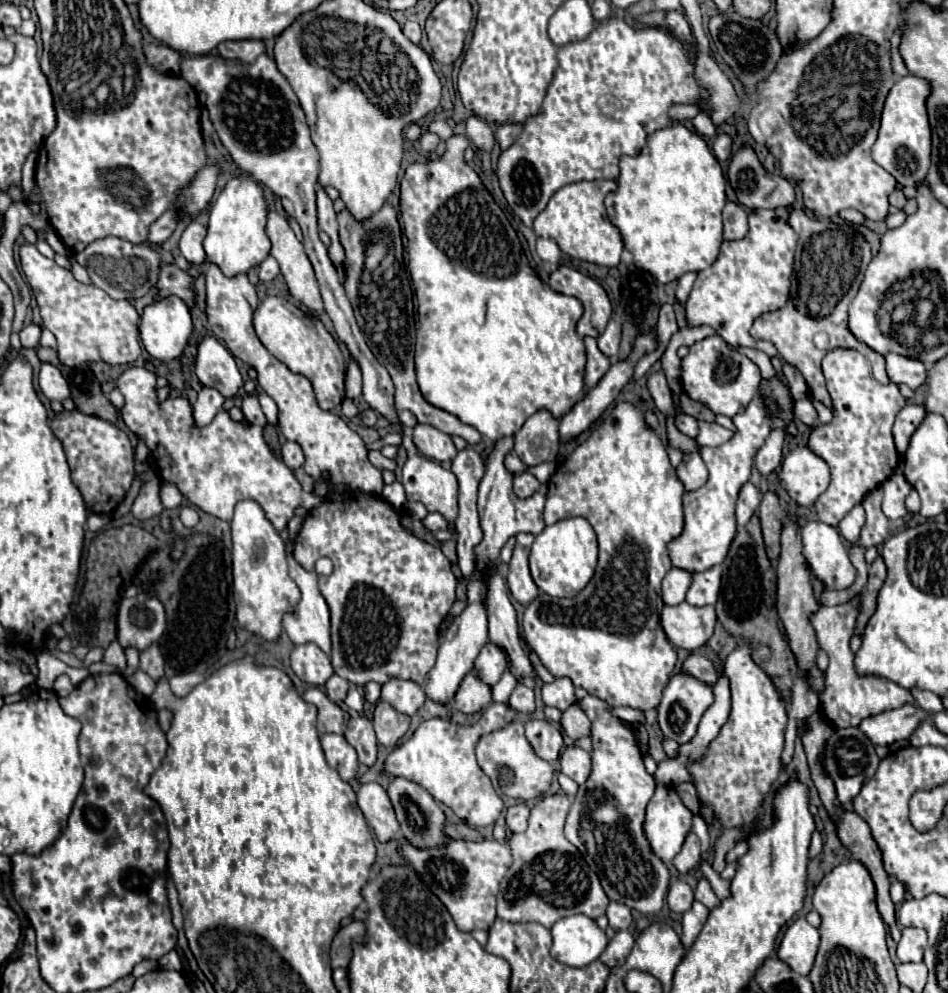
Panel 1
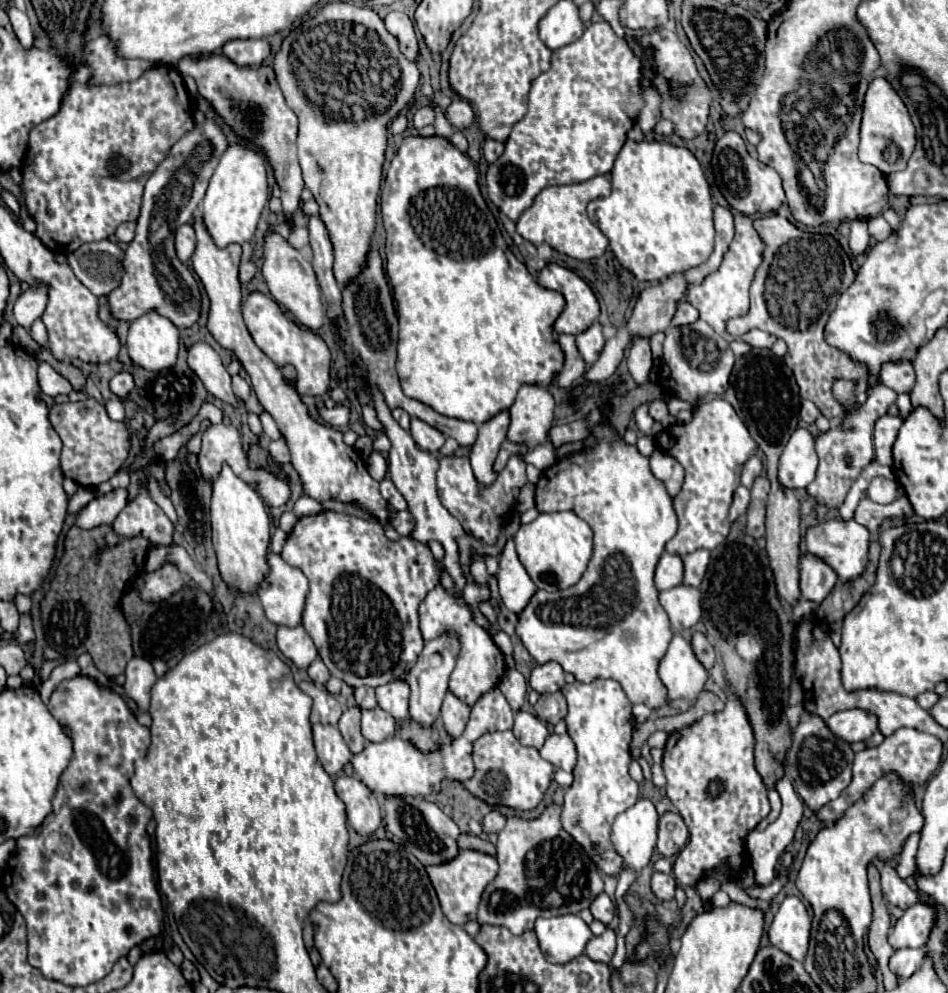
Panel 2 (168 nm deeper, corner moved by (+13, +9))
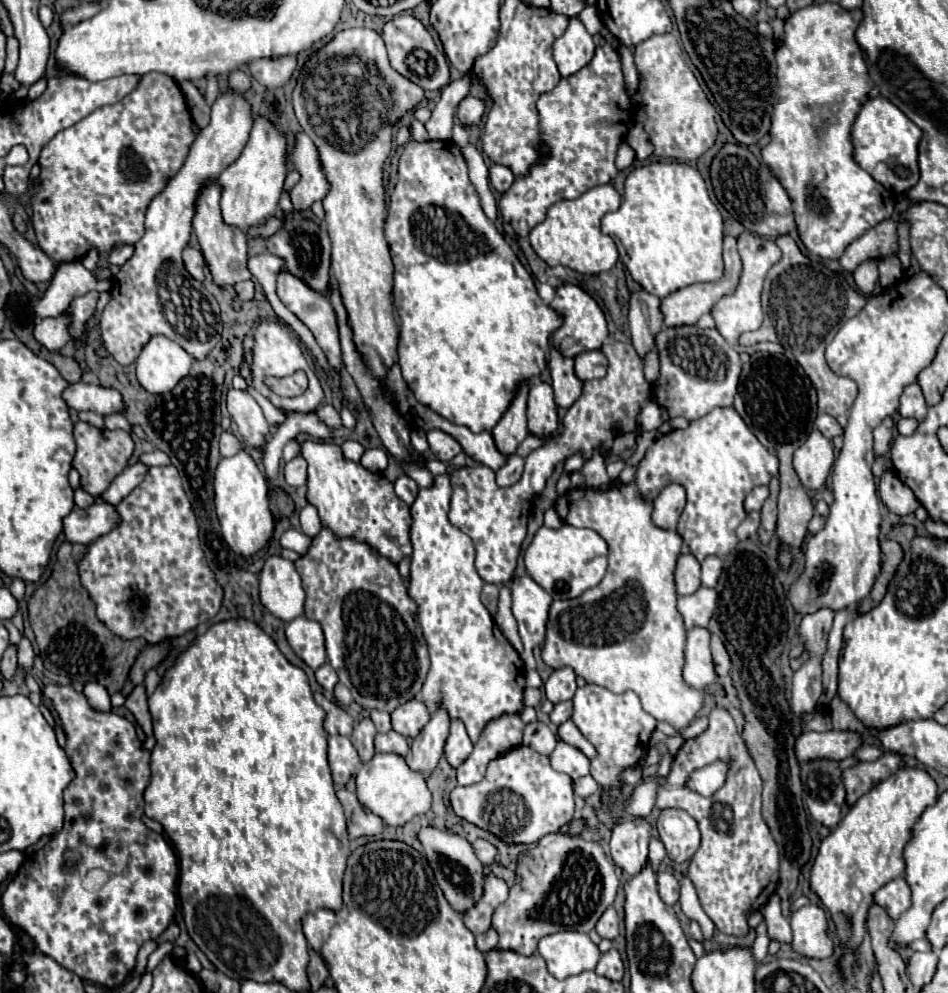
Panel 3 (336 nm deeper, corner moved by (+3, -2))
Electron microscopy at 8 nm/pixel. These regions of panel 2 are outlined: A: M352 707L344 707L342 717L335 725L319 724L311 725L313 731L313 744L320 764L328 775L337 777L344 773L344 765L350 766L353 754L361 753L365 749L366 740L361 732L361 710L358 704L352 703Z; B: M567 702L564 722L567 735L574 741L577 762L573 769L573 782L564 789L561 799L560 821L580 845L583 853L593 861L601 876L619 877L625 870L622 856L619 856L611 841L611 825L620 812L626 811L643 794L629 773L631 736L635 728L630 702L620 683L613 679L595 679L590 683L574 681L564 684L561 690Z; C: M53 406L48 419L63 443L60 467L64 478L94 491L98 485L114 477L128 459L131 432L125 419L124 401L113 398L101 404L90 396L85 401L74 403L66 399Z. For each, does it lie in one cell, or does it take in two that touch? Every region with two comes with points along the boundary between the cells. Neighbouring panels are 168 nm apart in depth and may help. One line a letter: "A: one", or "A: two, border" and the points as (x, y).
A: two, border (337, 726), (336, 728), (343, 741), (353, 753)
B: one
C: two, border (104, 403), (105, 411), (113, 420), (125, 419)

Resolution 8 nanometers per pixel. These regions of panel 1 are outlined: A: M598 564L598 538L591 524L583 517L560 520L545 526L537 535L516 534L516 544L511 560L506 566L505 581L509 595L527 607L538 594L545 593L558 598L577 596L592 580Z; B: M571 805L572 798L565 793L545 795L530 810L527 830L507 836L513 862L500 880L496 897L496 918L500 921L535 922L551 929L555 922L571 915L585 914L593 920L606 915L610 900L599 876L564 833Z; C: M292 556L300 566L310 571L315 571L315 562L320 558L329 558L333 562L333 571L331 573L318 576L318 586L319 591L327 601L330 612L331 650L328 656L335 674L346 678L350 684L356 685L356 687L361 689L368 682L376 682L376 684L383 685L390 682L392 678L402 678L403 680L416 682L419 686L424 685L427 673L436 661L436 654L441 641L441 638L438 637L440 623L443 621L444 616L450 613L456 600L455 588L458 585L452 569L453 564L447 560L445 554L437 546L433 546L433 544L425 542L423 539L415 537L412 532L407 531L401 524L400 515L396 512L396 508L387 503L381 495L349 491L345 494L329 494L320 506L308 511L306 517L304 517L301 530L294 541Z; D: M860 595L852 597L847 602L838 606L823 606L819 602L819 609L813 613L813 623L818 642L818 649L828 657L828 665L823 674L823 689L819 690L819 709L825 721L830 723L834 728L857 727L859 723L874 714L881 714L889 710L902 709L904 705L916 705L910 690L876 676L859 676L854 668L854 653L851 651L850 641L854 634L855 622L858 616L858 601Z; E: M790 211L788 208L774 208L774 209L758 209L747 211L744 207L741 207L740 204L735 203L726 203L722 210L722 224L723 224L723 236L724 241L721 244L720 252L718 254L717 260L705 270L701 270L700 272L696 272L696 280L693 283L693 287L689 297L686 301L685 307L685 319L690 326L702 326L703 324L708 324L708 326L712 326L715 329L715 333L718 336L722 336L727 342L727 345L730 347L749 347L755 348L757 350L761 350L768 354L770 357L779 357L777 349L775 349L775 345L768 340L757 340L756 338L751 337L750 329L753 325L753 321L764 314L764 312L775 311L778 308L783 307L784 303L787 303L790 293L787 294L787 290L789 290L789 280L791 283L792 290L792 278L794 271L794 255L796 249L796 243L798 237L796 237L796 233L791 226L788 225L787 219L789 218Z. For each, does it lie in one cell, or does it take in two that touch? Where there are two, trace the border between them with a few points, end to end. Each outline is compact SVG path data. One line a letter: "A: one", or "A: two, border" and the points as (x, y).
A: two, border (535, 535), (530, 545), (527, 560), (530, 575), (540, 592)
B: one
C: one
D: one
E: two, border (749, 212), (747, 214), (747, 233), (740, 239), (724, 240)

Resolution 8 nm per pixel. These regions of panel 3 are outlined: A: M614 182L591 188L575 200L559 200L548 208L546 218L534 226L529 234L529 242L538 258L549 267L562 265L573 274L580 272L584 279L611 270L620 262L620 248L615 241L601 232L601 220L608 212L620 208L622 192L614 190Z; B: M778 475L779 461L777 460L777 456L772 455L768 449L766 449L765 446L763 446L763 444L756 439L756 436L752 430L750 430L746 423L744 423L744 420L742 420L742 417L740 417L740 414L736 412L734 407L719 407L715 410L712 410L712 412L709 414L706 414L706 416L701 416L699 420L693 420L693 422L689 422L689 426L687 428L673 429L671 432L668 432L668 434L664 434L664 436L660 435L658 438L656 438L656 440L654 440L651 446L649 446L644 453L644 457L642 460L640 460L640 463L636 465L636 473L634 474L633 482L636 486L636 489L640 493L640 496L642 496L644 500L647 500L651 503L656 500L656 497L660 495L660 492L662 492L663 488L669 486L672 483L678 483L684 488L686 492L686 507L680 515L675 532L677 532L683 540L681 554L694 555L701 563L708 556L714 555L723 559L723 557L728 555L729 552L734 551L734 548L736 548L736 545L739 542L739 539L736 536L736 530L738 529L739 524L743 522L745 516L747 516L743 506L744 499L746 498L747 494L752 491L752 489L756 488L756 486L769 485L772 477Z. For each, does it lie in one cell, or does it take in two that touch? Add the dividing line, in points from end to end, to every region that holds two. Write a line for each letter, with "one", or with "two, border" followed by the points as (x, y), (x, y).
A: one
B: one

